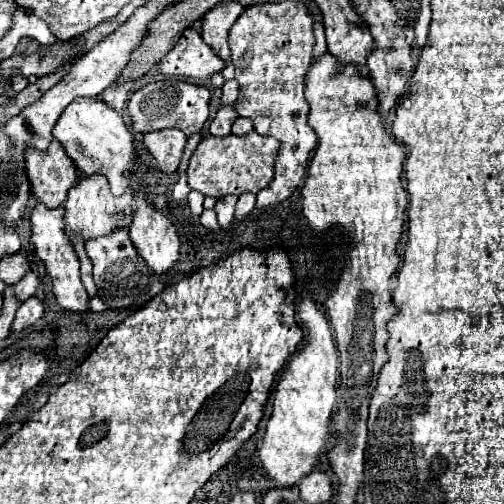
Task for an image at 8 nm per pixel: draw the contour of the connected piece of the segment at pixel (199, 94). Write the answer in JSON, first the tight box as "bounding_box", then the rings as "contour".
{"bounding_box":[128,80,210,136],"contour":[[[168,80],[168,82],[156,82],[148,84],[140,90],[136,90],[130,96],[128,102],[128,114],[130,118],[152,118],[152,130],[162,130],[162,128],[178,128],[186,136],[202,130],[204,122],[208,120],[208,102],[210,102],[210,90],[204,86],[196,86],[190,82],[180,82],[180,80]]]}

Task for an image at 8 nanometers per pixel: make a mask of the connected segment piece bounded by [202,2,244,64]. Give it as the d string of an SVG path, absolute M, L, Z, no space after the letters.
M224 2L220 6L214 6L204 14L202 18L202 38L206 44L212 46L212 50L228 64L230 62L230 48L228 48L228 32L236 18L242 14L242 4Z

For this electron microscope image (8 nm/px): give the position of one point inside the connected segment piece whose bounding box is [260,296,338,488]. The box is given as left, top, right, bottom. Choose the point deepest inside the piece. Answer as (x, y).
(297, 433)

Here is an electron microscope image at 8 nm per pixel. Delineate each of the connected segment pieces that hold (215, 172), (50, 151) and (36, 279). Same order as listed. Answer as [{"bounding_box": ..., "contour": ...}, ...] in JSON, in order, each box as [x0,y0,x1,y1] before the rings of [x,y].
[{"bounding_box":[188,130,280,198],"contour":[[[254,130],[244,136],[204,136],[194,150],[188,164],[188,186],[204,196],[222,198],[228,194],[240,196],[242,192],[258,192],[272,180],[272,162],[280,142],[268,136],[260,136]]]},{"bounding_box":[24,140,76,208],"contour":[[[56,140],[46,150],[28,146],[24,150],[24,170],[30,182],[30,196],[48,208],[62,206],[70,186],[76,184],[76,166]]]},{"bounding_box":[14,270,40,302],"contour":[[[34,270],[26,272],[24,278],[22,278],[18,284],[14,284],[14,292],[16,292],[18,300],[24,302],[26,298],[30,298],[30,296],[36,292],[38,284],[40,284],[40,276],[38,276],[38,272],[34,272]]]}]

